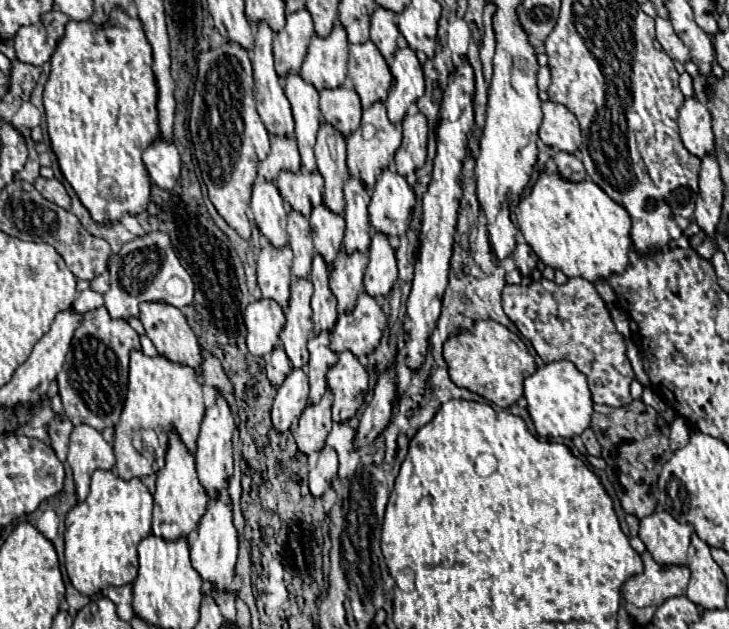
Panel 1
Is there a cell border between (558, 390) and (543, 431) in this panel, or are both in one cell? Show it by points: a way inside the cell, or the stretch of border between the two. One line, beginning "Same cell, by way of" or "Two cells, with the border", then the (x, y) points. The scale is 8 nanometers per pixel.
Same cell, by way of (547, 400), (540, 423)

